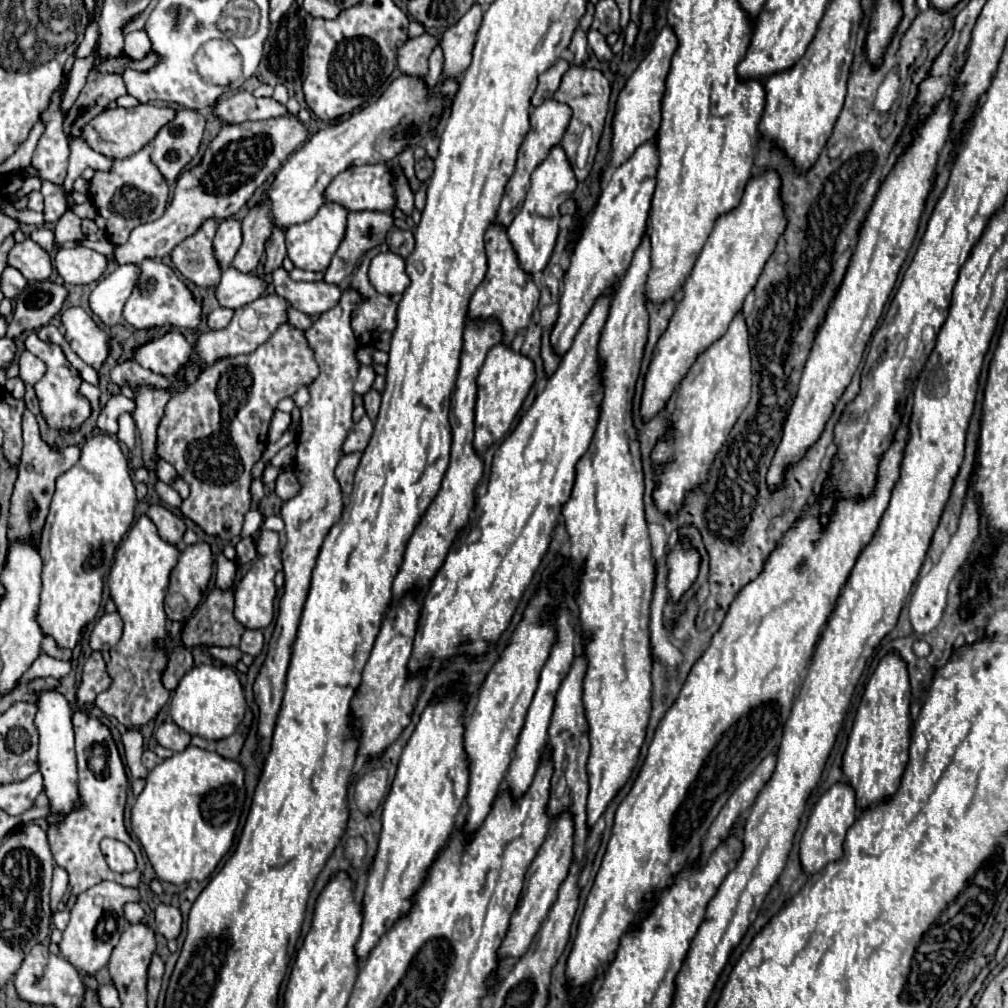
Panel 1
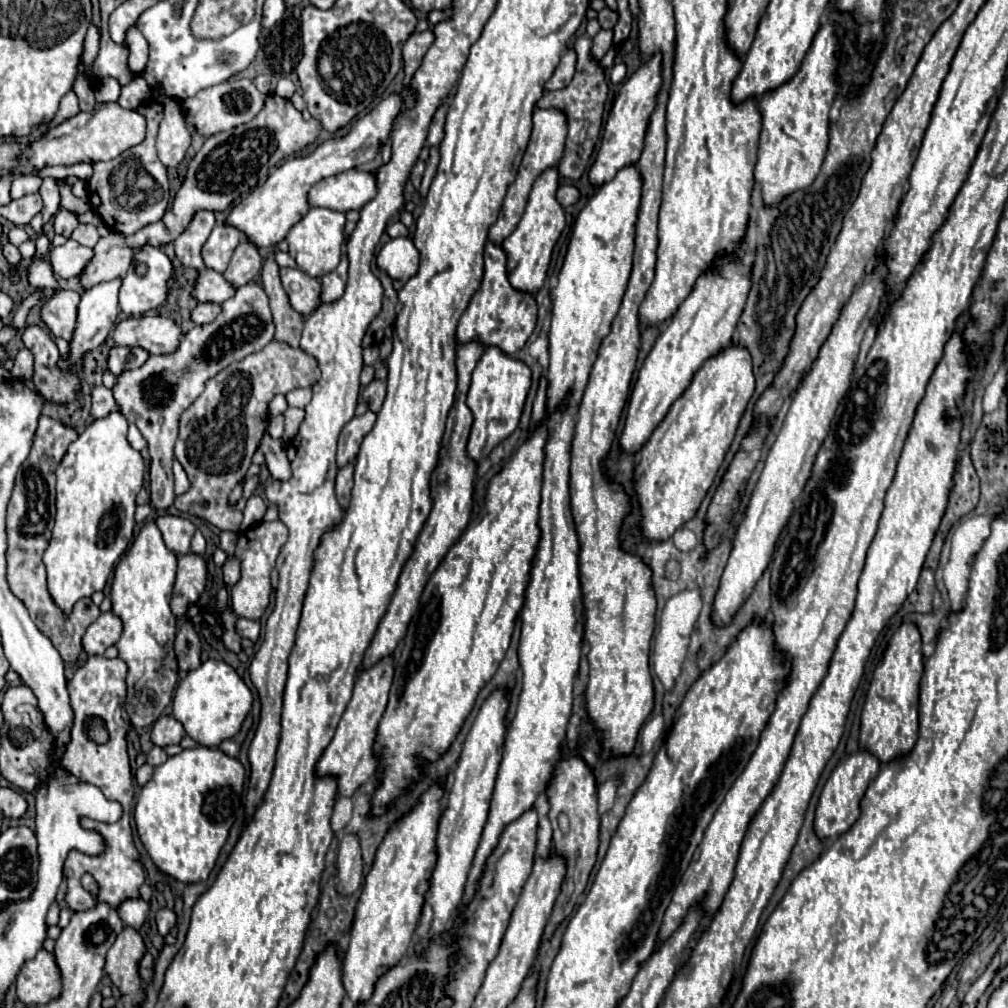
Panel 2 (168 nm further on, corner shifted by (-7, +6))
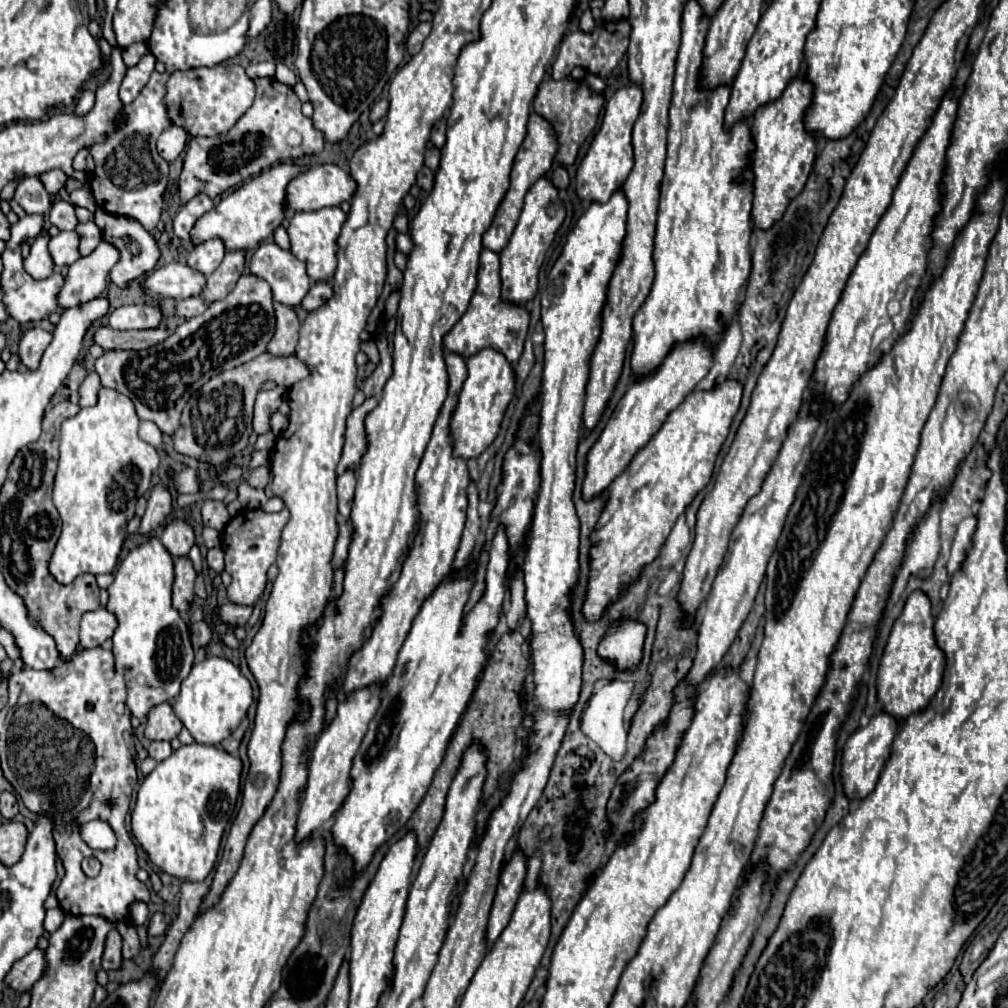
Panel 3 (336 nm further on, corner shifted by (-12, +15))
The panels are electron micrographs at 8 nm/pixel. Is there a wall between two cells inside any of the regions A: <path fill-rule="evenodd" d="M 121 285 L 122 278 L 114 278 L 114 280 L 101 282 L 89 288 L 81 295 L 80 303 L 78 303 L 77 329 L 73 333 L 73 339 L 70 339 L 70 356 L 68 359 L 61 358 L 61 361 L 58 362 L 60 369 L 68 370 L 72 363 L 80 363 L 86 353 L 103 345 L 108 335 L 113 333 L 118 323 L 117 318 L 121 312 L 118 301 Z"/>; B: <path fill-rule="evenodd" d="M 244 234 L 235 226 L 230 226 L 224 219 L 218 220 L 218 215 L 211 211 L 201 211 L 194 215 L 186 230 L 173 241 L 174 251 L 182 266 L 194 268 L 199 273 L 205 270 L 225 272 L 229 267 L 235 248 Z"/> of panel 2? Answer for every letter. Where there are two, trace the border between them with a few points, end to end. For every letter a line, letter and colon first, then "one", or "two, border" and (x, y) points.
A: one
B: two, border (217, 219), (202, 245), (201, 259), (208, 268)

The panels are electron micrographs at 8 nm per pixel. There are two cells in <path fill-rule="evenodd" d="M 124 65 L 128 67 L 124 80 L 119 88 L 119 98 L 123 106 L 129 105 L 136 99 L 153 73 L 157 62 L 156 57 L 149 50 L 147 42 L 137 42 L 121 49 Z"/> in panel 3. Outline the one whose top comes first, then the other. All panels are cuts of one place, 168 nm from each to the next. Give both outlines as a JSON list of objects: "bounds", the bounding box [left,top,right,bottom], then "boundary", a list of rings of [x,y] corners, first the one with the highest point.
[{"bounds":[121,42,149,68],"boundary":[[[137,42],[124,49],[121,49],[124,65],[128,68],[134,67],[134,65],[138,64],[138,61],[140,61],[141,57],[143,57],[147,51],[149,51],[147,42]]]},{"bounds":[119,50,157,106],"boundary":[[[151,50],[147,51],[137,65],[129,67],[119,88],[119,98],[123,106],[129,105],[136,99],[153,73],[157,60]]]}]

